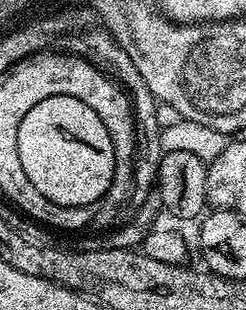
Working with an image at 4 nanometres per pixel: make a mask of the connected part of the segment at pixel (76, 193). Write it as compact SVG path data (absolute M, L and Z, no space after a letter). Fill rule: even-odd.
M55 95L34 105L34 109L22 117L22 125L18 125L18 157L22 157L22 169L26 169L30 185L34 185L42 197L62 206L92 207L99 204L114 177L114 146L110 134L94 110L78 101L78 97Z

